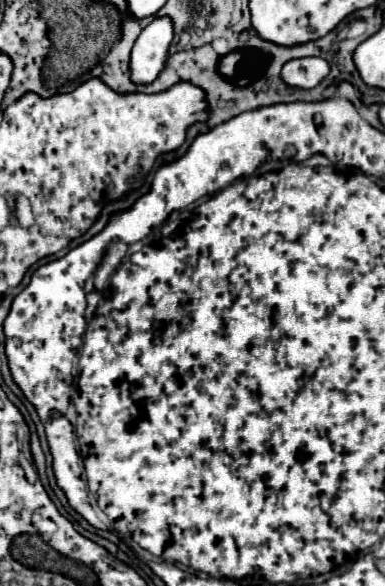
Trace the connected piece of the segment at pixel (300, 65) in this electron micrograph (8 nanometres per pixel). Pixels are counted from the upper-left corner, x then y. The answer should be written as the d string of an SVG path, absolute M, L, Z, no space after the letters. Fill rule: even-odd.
M303 57L303 59L293 59L283 65L281 69L281 79L289 87L297 89L313 89L319 85L329 73L329 63L321 57Z

